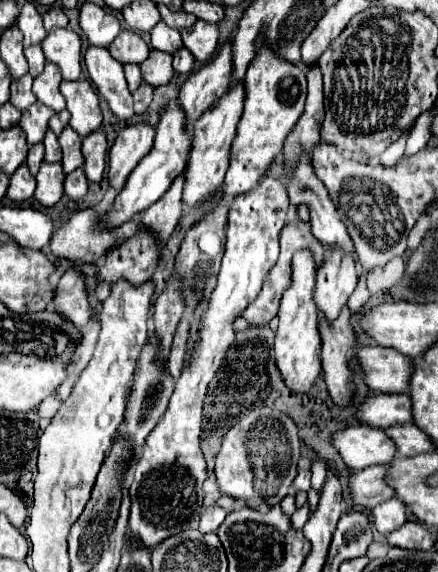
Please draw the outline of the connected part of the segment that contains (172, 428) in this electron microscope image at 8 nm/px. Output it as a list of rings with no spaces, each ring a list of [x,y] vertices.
[[[264,178],[256,190],[248,194],[238,194],[230,202],[228,214],[228,240],[222,258],[222,268],[218,274],[218,284],[208,300],[204,318],[200,320],[200,342],[196,342],[196,358],[186,364],[180,380],[174,386],[174,394],[168,408],[156,428],[148,434],[142,456],[134,468],[134,480],[130,484],[130,520],[128,520],[128,542],[140,542],[152,550],[160,540],[184,532],[190,522],[202,512],[202,482],[206,480],[206,462],[200,450],[202,442],[202,416],[204,416],[204,394],[208,392],[208,382],[220,370],[224,354],[232,346],[236,332],[234,320],[244,312],[244,308],[256,300],[262,290],[268,270],[276,264],[280,254],[278,236],[286,224],[288,194],[276,178]]]

